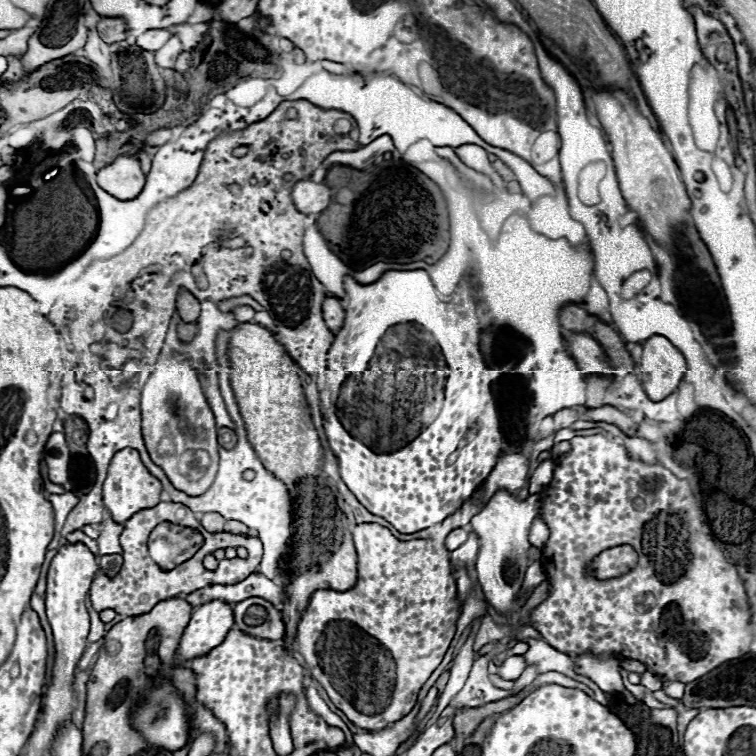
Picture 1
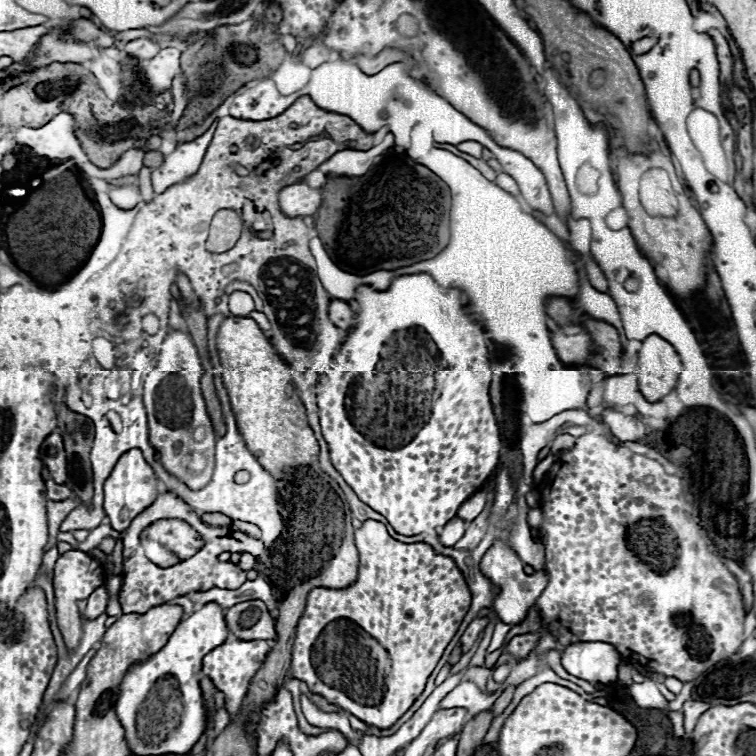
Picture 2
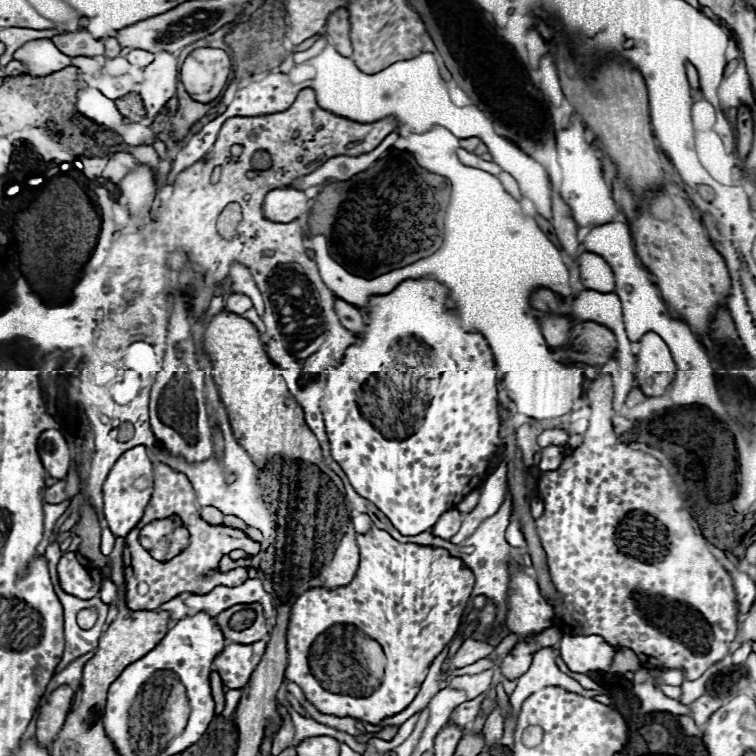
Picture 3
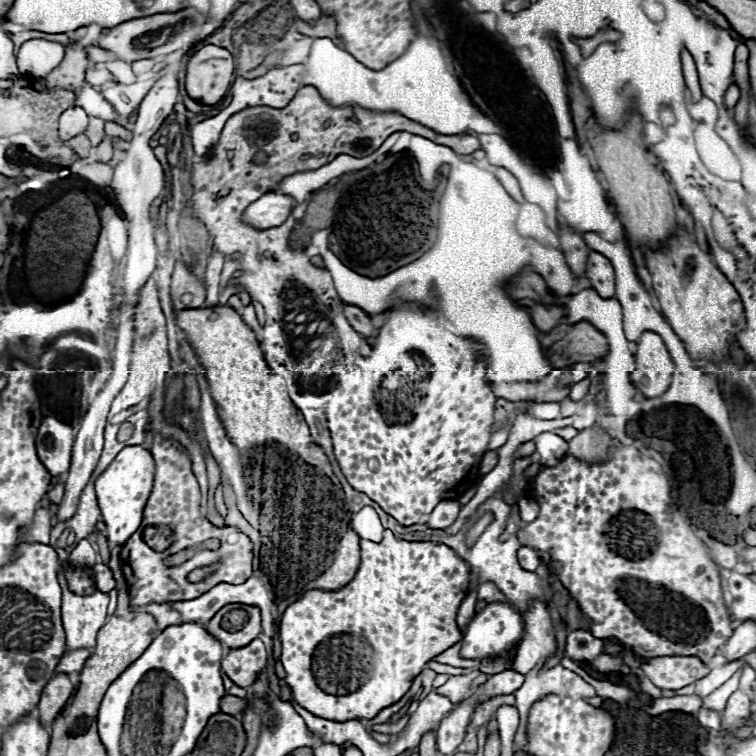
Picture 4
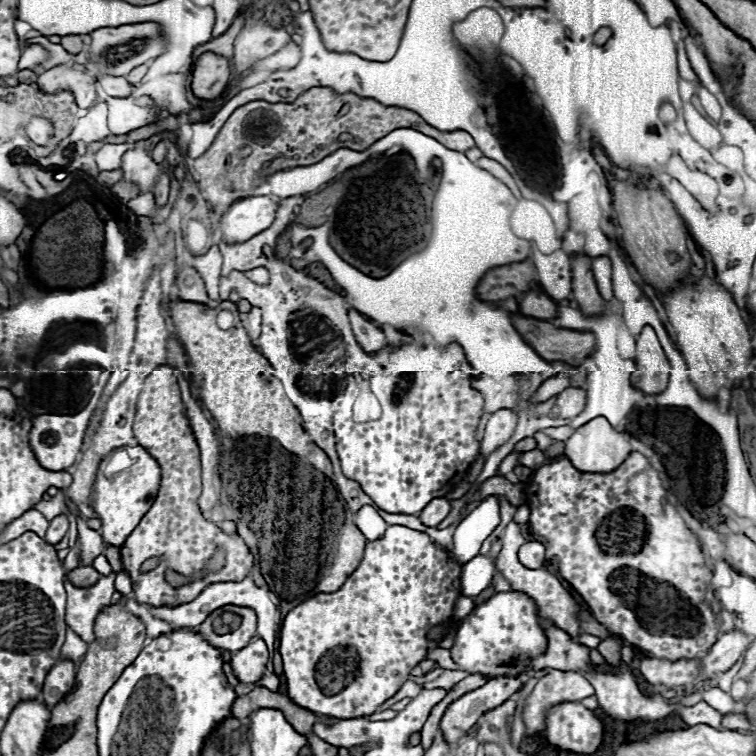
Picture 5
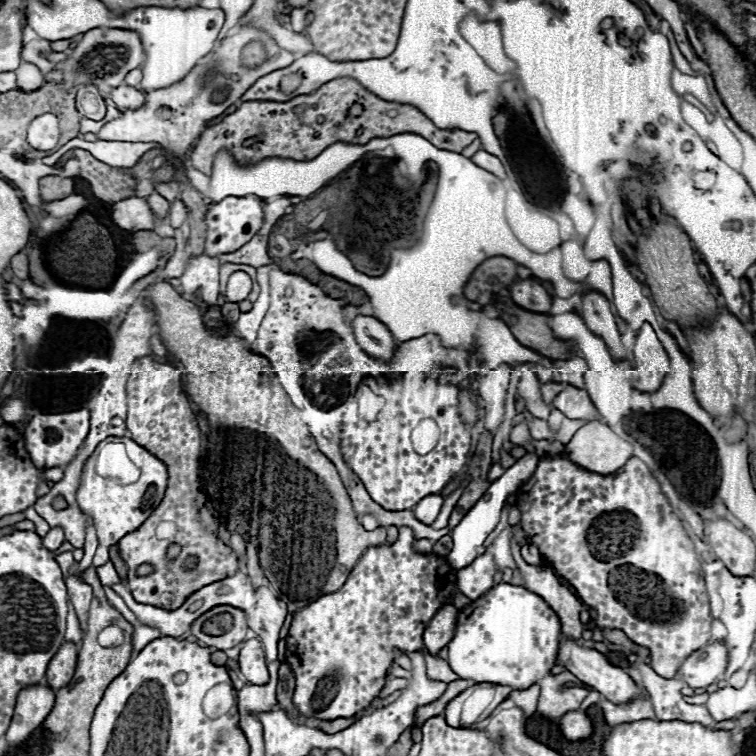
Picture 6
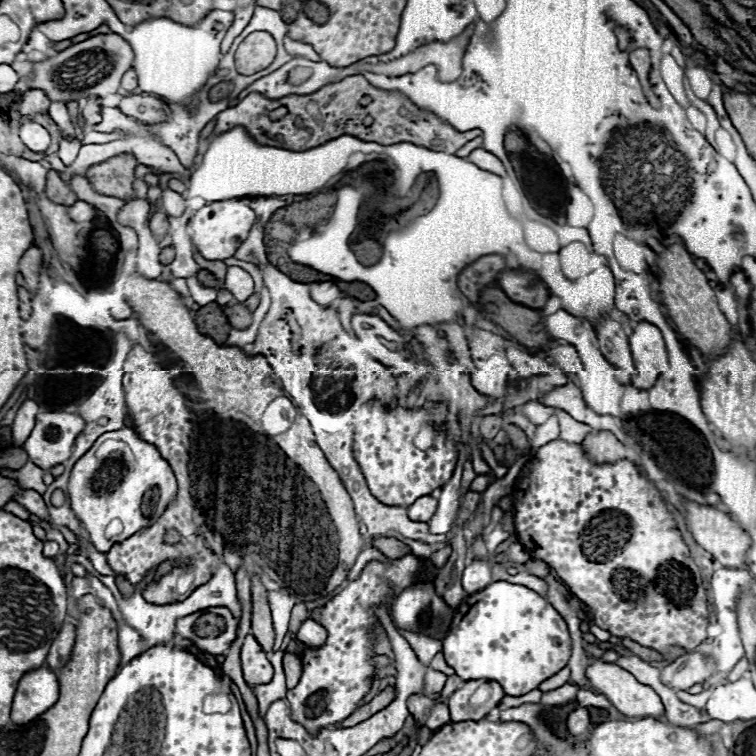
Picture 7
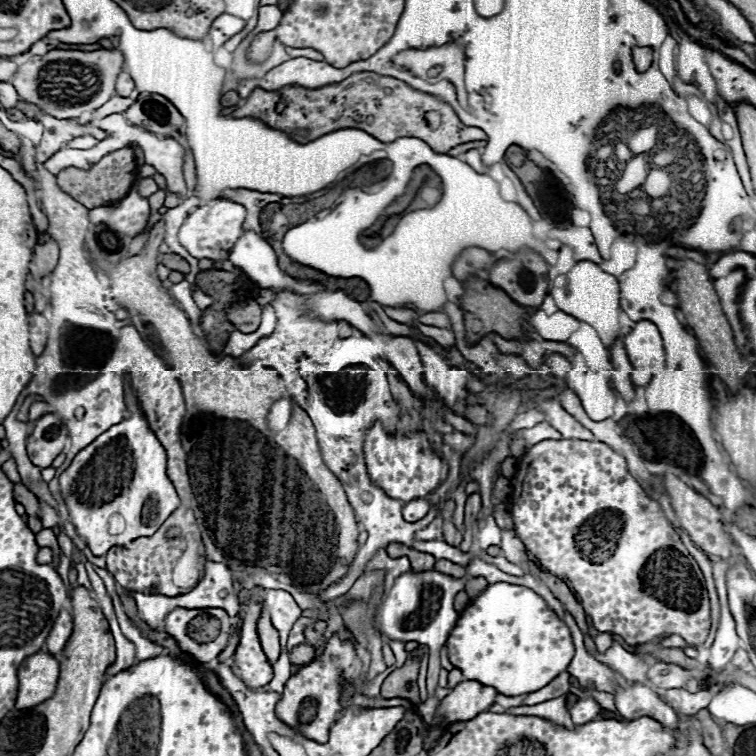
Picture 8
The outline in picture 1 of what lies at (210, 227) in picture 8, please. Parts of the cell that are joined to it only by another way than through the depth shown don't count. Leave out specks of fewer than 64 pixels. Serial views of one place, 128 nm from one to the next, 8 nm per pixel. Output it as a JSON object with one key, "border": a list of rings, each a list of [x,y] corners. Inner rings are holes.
{"border":[[[300,180],[292,190],[292,200],[300,212],[318,214],[330,206],[332,190],[324,182]]]}

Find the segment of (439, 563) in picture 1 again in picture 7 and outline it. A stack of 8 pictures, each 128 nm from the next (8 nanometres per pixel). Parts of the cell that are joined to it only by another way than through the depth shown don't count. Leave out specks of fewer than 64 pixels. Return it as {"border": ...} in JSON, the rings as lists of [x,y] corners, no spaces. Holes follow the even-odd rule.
{"border":[[[404,554],[390,562],[368,562],[362,570],[362,574],[348,582],[346,588],[342,588],[332,600],[328,600],[324,606],[312,610],[312,618],[326,628],[328,638],[326,644],[320,648],[302,648],[300,660],[302,660],[302,678],[296,688],[292,688],[286,698],[290,702],[292,718],[300,724],[304,724],[310,732],[320,730],[322,726],[342,722],[348,718],[356,708],[358,702],[370,692],[372,678],[376,674],[376,666],[372,664],[372,640],[374,640],[374,624],[380,624],[380,620],[374,616],[376,606],[388,608],[388,596],[396,598],[400,592],[416,584],[416,574],[420,572],[422,562],[414,554]],[[318,690],[328,692],[328,706],[326,712],[322,712],[316,718],[306,716],[306,700],[316,694]]]}

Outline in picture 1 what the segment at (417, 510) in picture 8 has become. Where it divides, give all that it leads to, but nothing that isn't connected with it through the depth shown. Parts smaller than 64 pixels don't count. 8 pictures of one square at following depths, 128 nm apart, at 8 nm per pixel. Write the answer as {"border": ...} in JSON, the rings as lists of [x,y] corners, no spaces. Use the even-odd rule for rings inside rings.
{"border":[[[456,528],[456,530],[452,530],[452,532],[448,534],[448,538],[446,538],[446,548],[448,548],[448,550],[456,550],[458,546],[462,546],[462,542],[466,542],[466,538],[468,538],[468,532],[466,532],[464,528]]]}

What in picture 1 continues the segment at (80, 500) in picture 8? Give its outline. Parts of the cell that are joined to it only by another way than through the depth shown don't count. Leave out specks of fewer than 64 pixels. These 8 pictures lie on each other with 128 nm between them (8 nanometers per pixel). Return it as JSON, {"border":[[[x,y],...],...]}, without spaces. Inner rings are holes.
{"border":[[[124,448],[114,454],[110,468],[108,468],[106,482],[104,482],[104,504],[116,522],[126,522],[132,514],[136,514],[144,508],[156,506],[160,502],[160,492],[162,492],[160,480],[154,478],[148,472],[148,468],[142,464],[138,450]]]}

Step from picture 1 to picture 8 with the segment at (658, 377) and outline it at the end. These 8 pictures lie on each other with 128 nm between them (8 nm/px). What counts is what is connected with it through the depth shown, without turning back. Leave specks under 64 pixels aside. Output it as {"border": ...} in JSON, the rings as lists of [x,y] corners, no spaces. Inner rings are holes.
{"border":[[[648,320],[636,322],[632,332],[624,336],[624,346],[634,368],[634,386],[646,386],[654,374],[654,368],[664,364],[664,346],[658,328]]]}

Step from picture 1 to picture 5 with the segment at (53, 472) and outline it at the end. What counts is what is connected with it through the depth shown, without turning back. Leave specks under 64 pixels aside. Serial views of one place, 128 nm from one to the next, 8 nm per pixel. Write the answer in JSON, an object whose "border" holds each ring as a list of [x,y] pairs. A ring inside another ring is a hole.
{"border":[[[92,400],[82,412],[78,412],[74,416],[42,414],[42,416],[34,418],[34,426],[30,430],[30,446],[32,446],[38,462],[44,468],[60,472],[60,470],[68,470],[76,462],[76,458],[80,454],[80,448],[82,448],[84,432],[86,432],[86,426],[88,426],[88,420],[90,420],[94,408],[96,408],[96,400]]]}

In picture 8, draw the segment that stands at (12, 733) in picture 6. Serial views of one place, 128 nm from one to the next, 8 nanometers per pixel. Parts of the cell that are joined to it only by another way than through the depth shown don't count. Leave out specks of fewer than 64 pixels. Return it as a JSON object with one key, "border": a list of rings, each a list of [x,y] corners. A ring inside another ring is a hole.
{"border":[[[38,652],[26,658],[18,670],[20,686],[16,710],[28,710],[54,696],[58,682],[58,662],[48,652]]]}

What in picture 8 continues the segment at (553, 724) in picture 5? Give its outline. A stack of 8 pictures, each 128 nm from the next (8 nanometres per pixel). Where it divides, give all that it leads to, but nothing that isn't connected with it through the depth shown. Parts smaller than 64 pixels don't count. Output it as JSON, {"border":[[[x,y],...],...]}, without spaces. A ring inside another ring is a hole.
{"border":[[[582,698],[570,708],[570,714],[572,714],[574,724],[582,726],[582,724],[588,724],[588,722],[596,720],[596,716],[600,714],[600,706],[592,698]]]}

